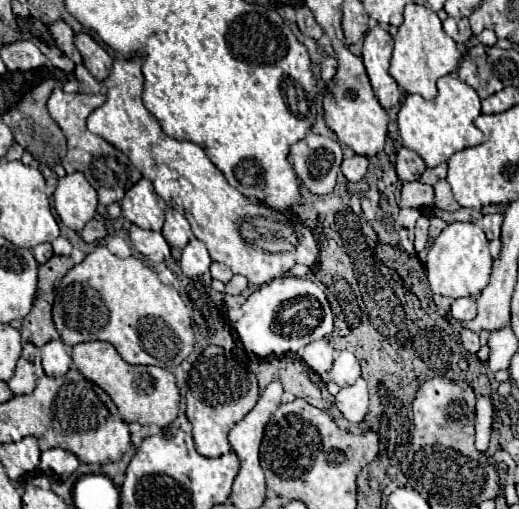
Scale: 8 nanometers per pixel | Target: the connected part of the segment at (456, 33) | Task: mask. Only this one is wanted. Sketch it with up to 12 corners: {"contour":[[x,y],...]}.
{"contour":[[447,17],[443,29],[463,43],[473,35],[467,17]]}

